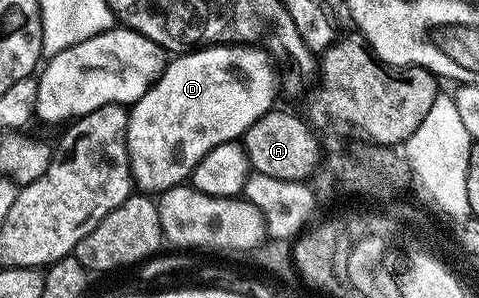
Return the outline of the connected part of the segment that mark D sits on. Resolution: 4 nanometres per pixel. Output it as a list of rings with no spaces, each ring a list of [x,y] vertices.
[[[217,44],[194,48],[192,51],[185,51],[181,54],[183,54],[182,57],[177,57],[174,61],[172,58],[166,64],[165,70],[161,73],[161,78],[129,109],[129,122],[127,123],[127,135],[125,136],[125,146],[129,152],[129,169],[133,173],[134,186],[145,195],[160,195],[166,189],[173,189],[177,185],[188,182],[193,176],[194,167],[201,162],[203,155],[207,155],[207,151],[211,151],[228,141],[237,141],[244,138],[247,130],[265,113],[274,108],[276,101],[273,100],[279,97],[279,77],[275,72],[275,65],[270,54],[264,48],[249,44]]]

